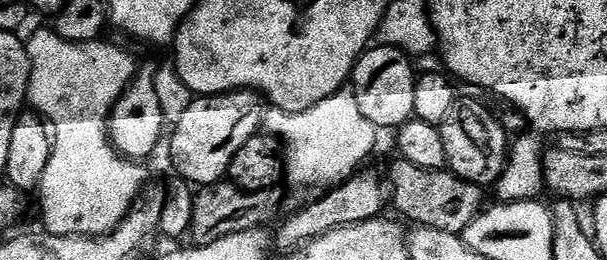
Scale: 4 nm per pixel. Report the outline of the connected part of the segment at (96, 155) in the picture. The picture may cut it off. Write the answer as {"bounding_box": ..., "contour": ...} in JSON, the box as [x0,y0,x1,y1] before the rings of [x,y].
{"bounding_box":[27,27,145,238],"contour":[[[52,27],[41,28],[33,37],[28,37],[27,47],[29,57],[31,58],[31,78],[29,79],[29,98],[28,103],[33,104],[38,113],[51,125],[51,139],[53,142],[53,153],[47,162],[47,170],[41,179],[41,187],[39,195],[41,195],[41,220],[45,223],[44,231],[51,236],[88,236],[96,238],[99,236],[108,236],[114,228],[119,227],[128,216],[129,211],[133,209],[133,205],[137,203],[142,195],[141,187],[145,184],[145,172],[140,163],[131,159],[126,159],[113,147],[109,134],[109,119],[113,107],[116,106],[117,100],[124,94],[126,88],[132,83],[135,75],[135,63],[121,48],[116,48],[113,44],[105,44],[106,42],[94,42],[91,44],[72,44],[67,42]]]}

